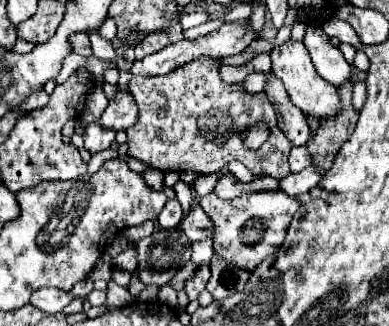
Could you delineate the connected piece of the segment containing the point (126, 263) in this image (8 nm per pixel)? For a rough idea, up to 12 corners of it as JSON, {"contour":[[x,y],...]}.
{"contour":[[129,245],[113,259],[115,267],[135,273],[137,251]]}

